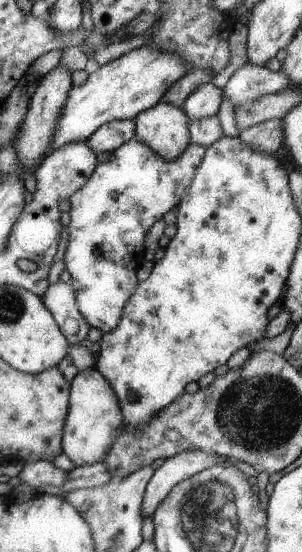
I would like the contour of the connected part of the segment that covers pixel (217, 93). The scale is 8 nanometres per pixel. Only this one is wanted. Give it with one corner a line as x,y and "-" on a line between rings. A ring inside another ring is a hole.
210,82
192,90
181,104
183,112
191,121
215,115
222,101
222,90

